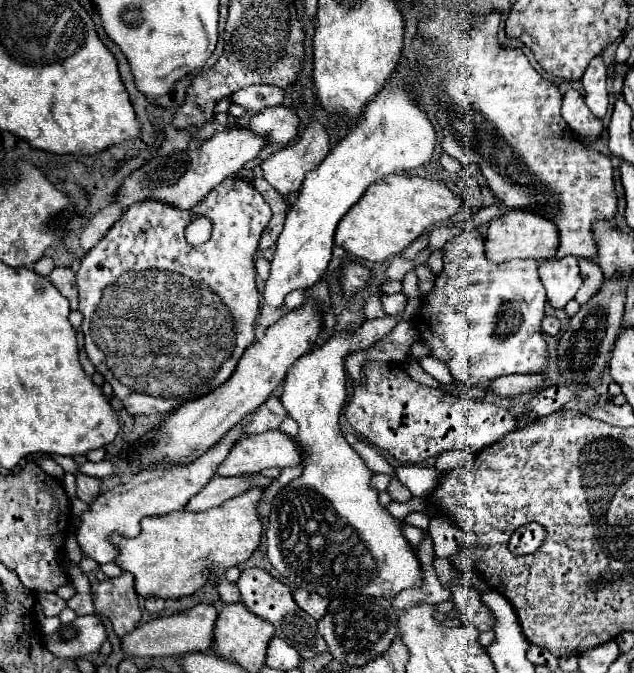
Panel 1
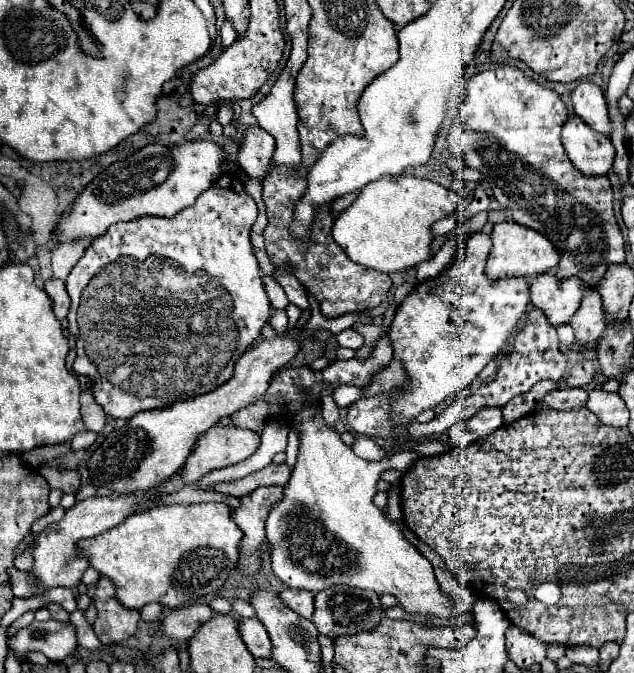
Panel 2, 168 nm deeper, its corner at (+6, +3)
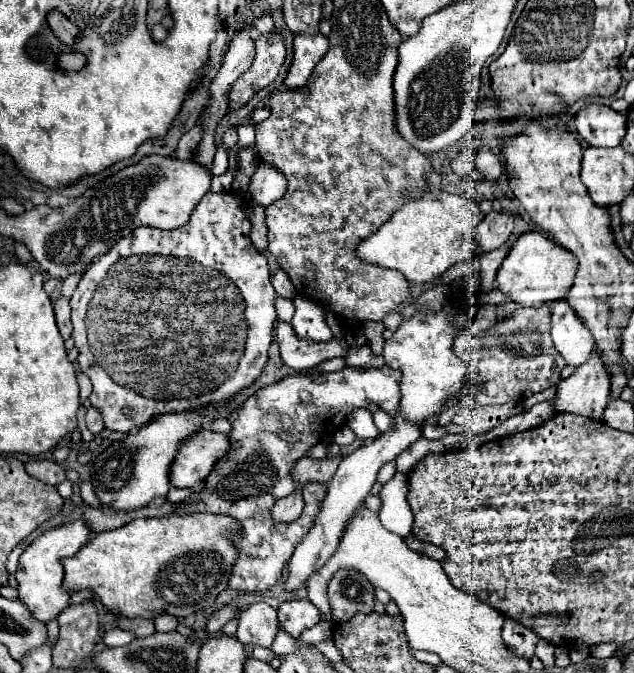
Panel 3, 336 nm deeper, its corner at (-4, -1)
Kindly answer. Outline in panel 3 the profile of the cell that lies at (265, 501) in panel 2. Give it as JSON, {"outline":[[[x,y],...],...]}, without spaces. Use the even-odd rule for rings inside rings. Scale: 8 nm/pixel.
{"outline":[[[388,365],[380,368],[359,369],[355,367],[345,366],[342,370],[334,371],[334,373],[308,373],[308,375],[290,375],[280,379],[278,383],[272,383],[260,391],[256,391],[252,397],[248,397],[244,401],[244,405],[234,411],[228,421],[232,423],[232,433],[228,433],[230,443],[232,443],[232,451],[226,459],[218,461],[214,471],[206,477],[204,487],[194,493],[188,501],[184,501],[184,513],[192,513],[192,511],[208,511],[208,513],[222,513],[222,515],[230,515],[236,521],[242,523],[244,531],[242,537],[236,541],[240,555],[236,559],[232,577],[230,577],[230,589],[240,589],[240,591],[268,591],[272,585],[278,583],[284,563],[292,557],[296,545],[304,539],[304,535],[310,531],[314,517],[318,515],[316,511],[320,509],[320,501],[326,495],[326,485],[322,483],[308,483],[302,489],[304,495],[304,513],[292,521],[292,523],[280,523],[274,521],[270,511],[276,499],[288,497],[296,485],[290,479],[290,467],[294,465],[296,459],[304,457],[304,453],[318,443],[320,439],[326,439],[328,433],[334,433],[340,425],[344,425],[344,419],[352,413],[352,409],[358,407],[368,407],[370,403],[380,405],[380,409],[386,409],[388,415],[394,415],[398,409],[398,385],[400,385],[400,371],[392,369]]]}

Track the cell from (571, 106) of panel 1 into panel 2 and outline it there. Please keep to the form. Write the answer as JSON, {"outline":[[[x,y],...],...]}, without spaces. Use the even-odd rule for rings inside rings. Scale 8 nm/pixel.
{"outline":[[[576,115],[568,117],[562,129],[562,143],[568,159],[584,175],[608,175],[616,157],[612,141],[600,133],[594,133]]]}

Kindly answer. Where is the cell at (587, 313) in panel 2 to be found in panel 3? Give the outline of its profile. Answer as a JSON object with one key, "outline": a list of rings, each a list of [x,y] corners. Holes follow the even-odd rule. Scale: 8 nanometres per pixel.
{"outline":[[[594,349],[588,361],[580,365],[574,375],[562,379],[556,389],[558,411],[602,419],[610,395],[610,375],[600,351]]]}

